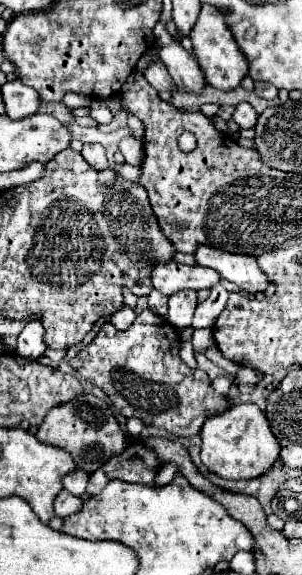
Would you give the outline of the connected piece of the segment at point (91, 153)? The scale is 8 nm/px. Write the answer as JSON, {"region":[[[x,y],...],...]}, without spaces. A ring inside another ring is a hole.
{"region":[[[83,144],[81,156],[87,160],[87,164],[95,170],[105,170],[107,164],[107,156],[105,156],[105,148],[101,144]]]}

